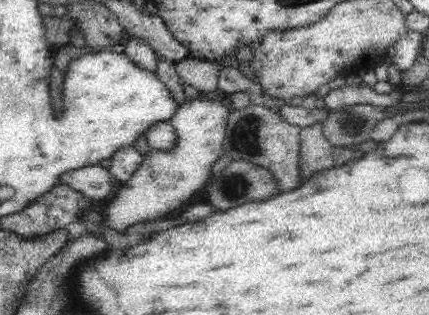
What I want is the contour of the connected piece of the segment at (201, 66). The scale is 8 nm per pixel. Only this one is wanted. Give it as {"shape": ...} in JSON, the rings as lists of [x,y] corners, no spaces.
{"shape":[[[184,58],[174,62],[174,68],[178,71],[180,80],[190,84],[192,88],[206,93],[217,92],[218,76],[222,68],[227,66],[220,61],[198,61]]]}

